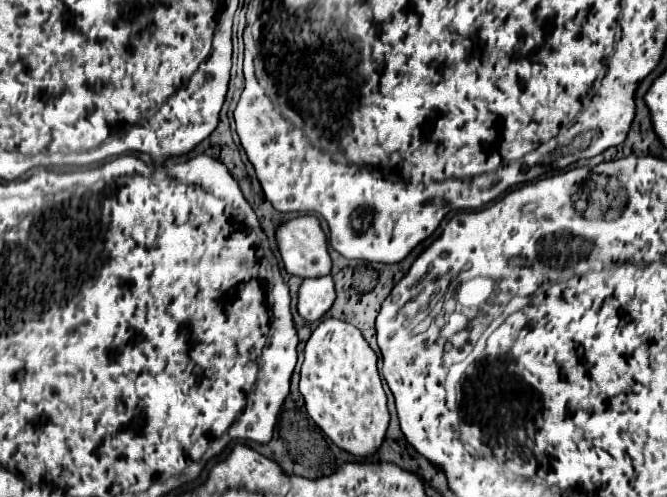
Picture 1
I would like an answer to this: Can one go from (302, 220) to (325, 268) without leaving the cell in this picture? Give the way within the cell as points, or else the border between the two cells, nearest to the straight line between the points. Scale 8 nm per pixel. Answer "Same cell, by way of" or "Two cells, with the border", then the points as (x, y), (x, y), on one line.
Same cell, by way of (313, 239)

